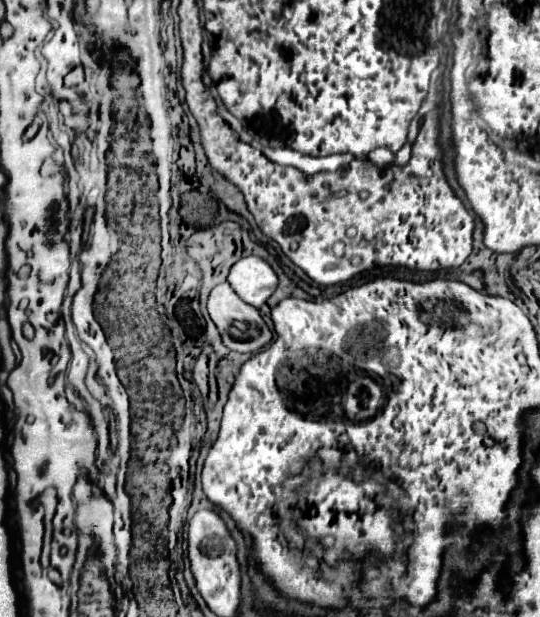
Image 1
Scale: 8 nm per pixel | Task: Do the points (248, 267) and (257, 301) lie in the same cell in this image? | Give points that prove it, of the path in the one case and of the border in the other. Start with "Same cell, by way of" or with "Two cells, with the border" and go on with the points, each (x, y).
Same cell, by way of (253, 300)

